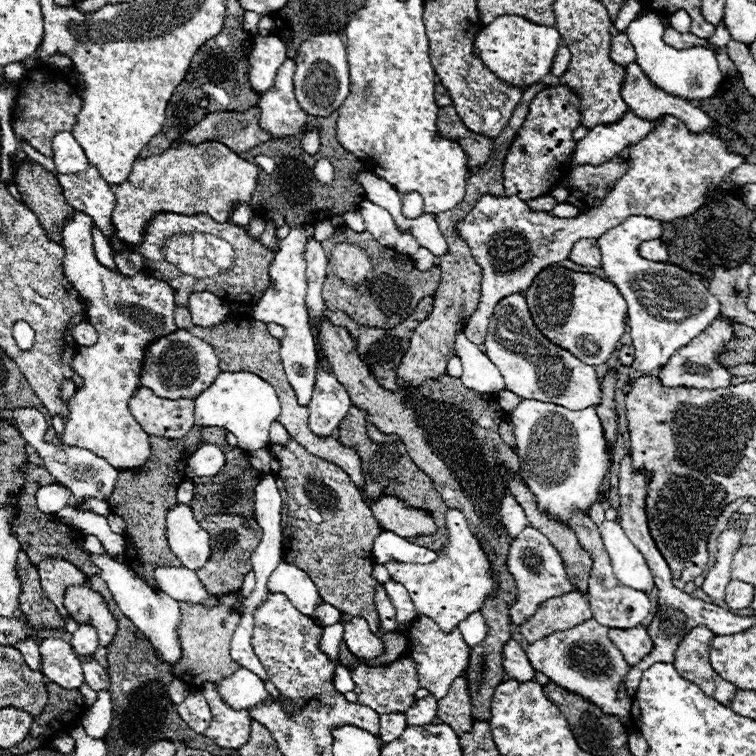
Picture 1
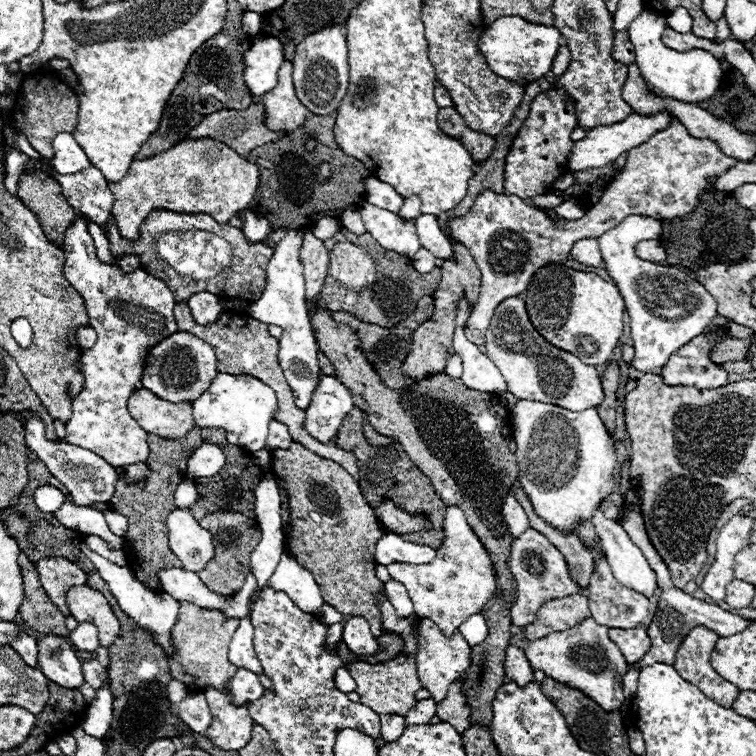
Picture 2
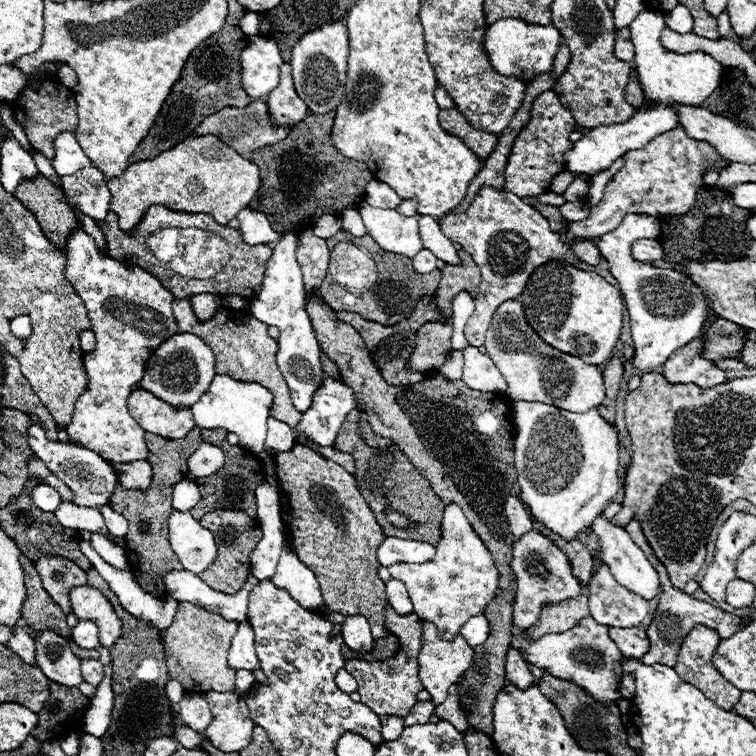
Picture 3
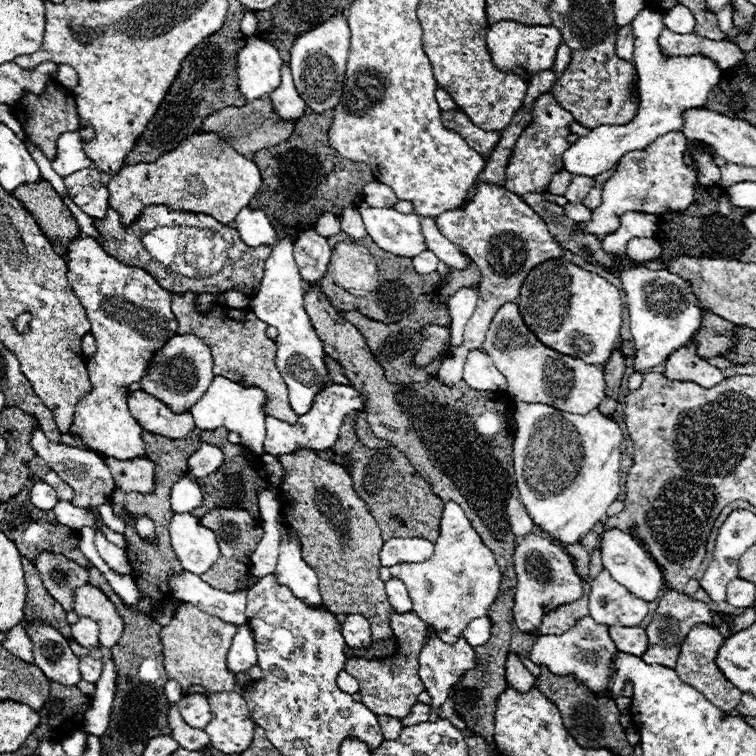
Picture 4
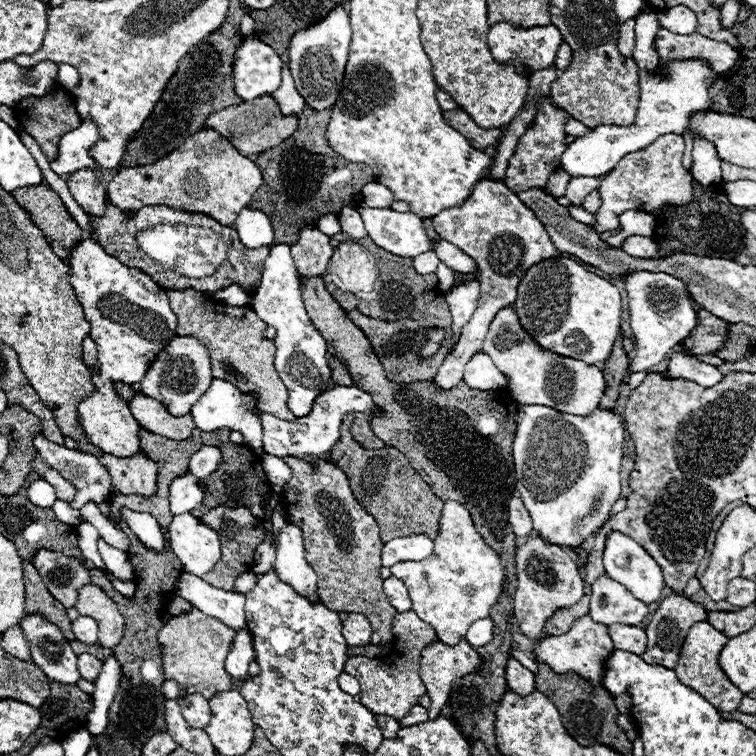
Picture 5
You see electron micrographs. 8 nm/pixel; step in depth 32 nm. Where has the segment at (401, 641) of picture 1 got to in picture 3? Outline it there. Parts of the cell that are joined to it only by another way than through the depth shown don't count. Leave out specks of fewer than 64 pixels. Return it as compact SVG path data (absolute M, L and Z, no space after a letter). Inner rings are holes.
M390 634L388 638L380 638L376 642L372 656L374 656L374 660L388 660L396 654L396 650L398 650L398 638L394 634Z

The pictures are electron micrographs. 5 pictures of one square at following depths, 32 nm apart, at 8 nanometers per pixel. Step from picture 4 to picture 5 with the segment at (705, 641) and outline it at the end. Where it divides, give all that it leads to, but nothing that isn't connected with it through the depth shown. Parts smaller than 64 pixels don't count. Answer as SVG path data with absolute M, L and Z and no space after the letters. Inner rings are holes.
M708 622L694 624L682 644L680 660L676 664L676 674L678 674L678 680L682 680L682 682L686 682L686 686L692 686L694 690L698 690L698 694L702 694L718 710L734 712L734 710L738 710L744 694L728 680L728 676L724 674L724 670L718 664L718 654L722 652L726 642L728 642L728 638L720 630L716 630L712 624L708 624Z

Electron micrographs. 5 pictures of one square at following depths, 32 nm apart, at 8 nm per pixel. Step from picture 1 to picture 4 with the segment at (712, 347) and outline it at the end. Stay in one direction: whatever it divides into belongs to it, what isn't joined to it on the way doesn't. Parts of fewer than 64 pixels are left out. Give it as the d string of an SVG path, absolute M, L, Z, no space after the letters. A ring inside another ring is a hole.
M684 346L680 350L674 350L668 360L666 360L666 370L664 370L666 378L672 380L684 380L684 382L696 382L702 388L710 388L716 386L718 382L724 380L722 370L718 370L716 366L704 362L694 346Z

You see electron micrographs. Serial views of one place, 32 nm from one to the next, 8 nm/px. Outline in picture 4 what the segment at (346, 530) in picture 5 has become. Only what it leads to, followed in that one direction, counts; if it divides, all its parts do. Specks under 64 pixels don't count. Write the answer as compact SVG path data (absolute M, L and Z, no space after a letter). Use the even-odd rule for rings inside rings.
M302 450L298 454L284 454L284 456L280 456L280 462L288 470L288 478L280 490L282 516L284 516L286 526L294 526L298 530L298 536L302 542L302 558L306 558L306 564L318 574L322 604L328 610L334 610L338 614L366 616L368 622L372 624L372 642L392 638L390 616L394 614L394 610L384 592L384 582L378 576L380 548L384 542L380 538L380 528L378 528L374 516L366 510L364 502L356 496L348 472L342 466L338 466L330 460L322 460L316 454L310 454L306 450Z

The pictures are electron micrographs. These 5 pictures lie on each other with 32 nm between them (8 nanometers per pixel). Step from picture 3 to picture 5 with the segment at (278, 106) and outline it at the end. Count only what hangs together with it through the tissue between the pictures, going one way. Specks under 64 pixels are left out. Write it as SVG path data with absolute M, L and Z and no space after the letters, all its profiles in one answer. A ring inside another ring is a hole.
M284 66L284 70L282 70L282 84L280 84L278 90L274 90L274 100L278 102L282 114L300 116L300 112L306 108L306 102L300 96L300 92L298 92L292 76L290 76L288 66Z

